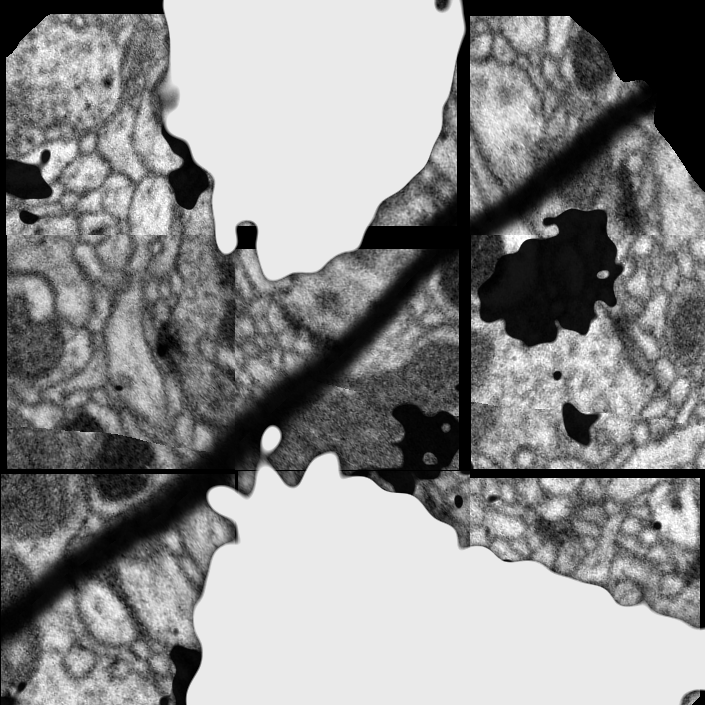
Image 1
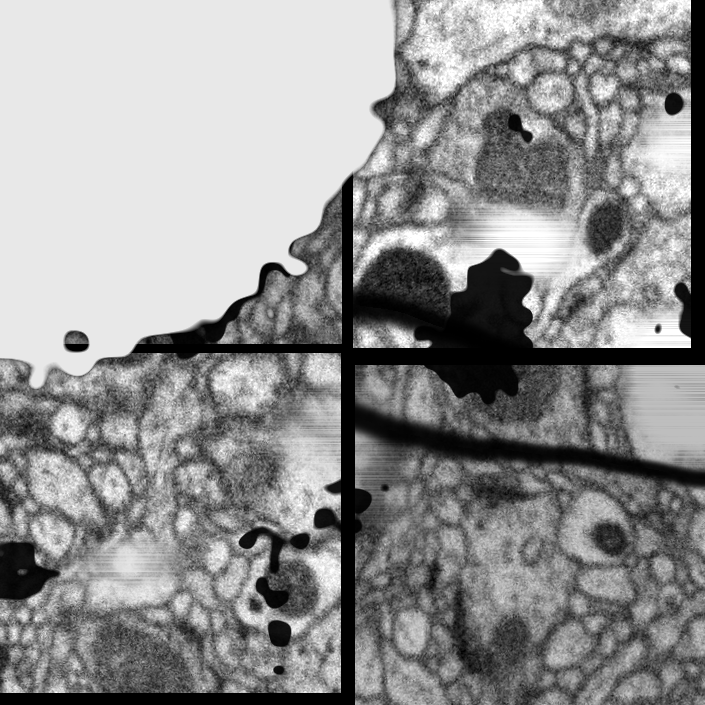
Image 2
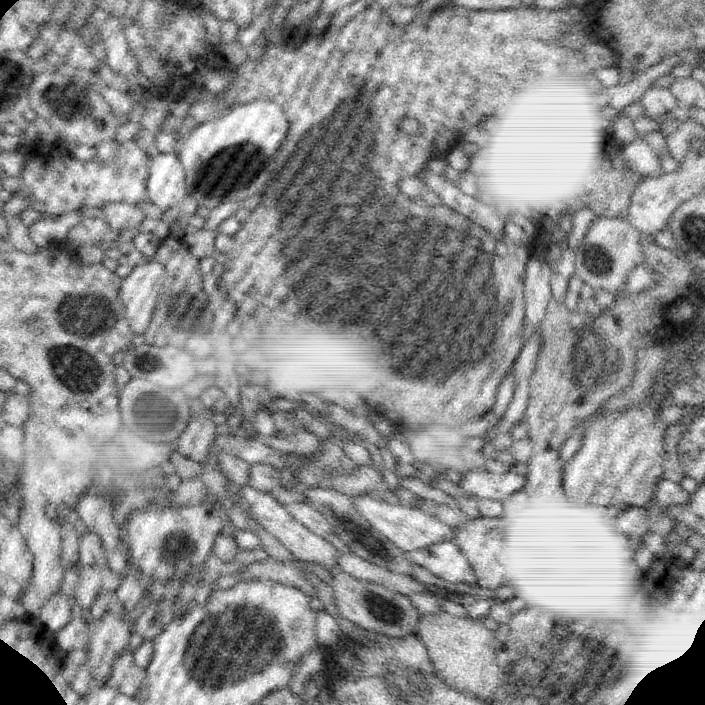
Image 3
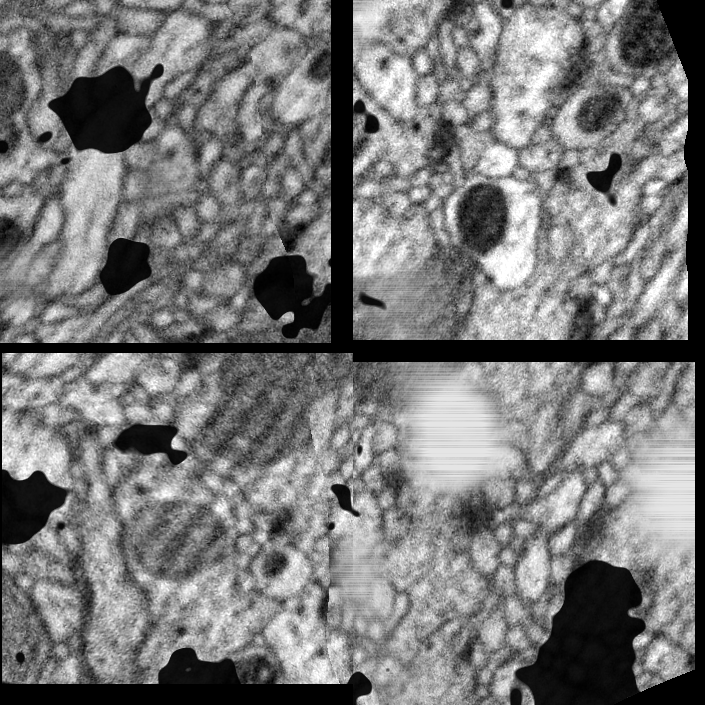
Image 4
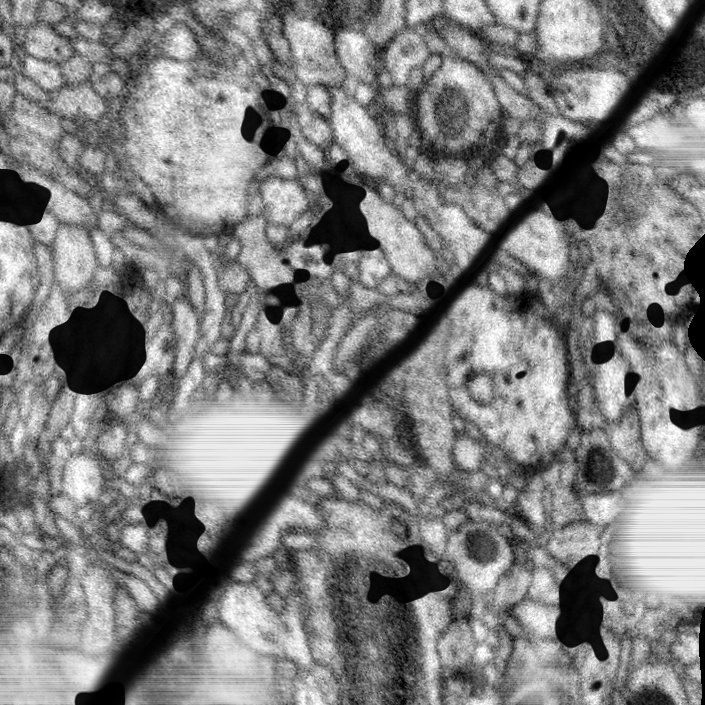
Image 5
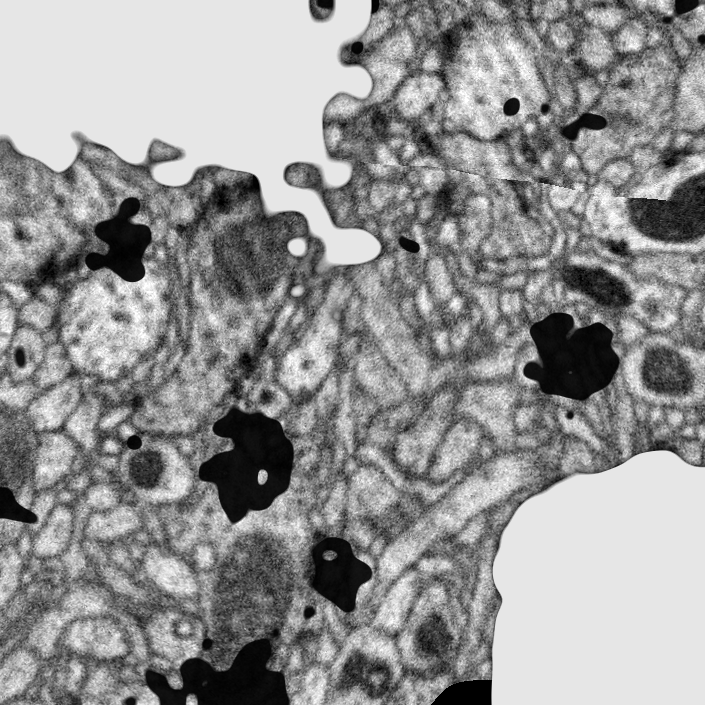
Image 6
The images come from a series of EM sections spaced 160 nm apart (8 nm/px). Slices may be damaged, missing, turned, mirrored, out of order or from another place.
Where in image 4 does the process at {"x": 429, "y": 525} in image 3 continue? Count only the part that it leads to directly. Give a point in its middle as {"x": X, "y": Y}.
{"x": 92, "y": 188}

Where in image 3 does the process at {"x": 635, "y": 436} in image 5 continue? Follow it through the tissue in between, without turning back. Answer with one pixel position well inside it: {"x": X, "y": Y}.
{"x": 106, "y": 640}

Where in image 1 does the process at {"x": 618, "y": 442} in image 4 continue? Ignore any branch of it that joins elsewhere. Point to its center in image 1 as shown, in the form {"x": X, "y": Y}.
{"x": 650, "y": 461}

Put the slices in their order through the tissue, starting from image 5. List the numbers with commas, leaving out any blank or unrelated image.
5, 6, 2, 1, 4, 3

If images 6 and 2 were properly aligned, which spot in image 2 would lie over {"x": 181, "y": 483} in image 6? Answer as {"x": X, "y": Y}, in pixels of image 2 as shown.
{"x": 584, "y": 545}

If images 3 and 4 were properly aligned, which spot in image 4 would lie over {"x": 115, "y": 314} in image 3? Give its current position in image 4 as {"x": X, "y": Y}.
{"x": 384, "y": 65}

